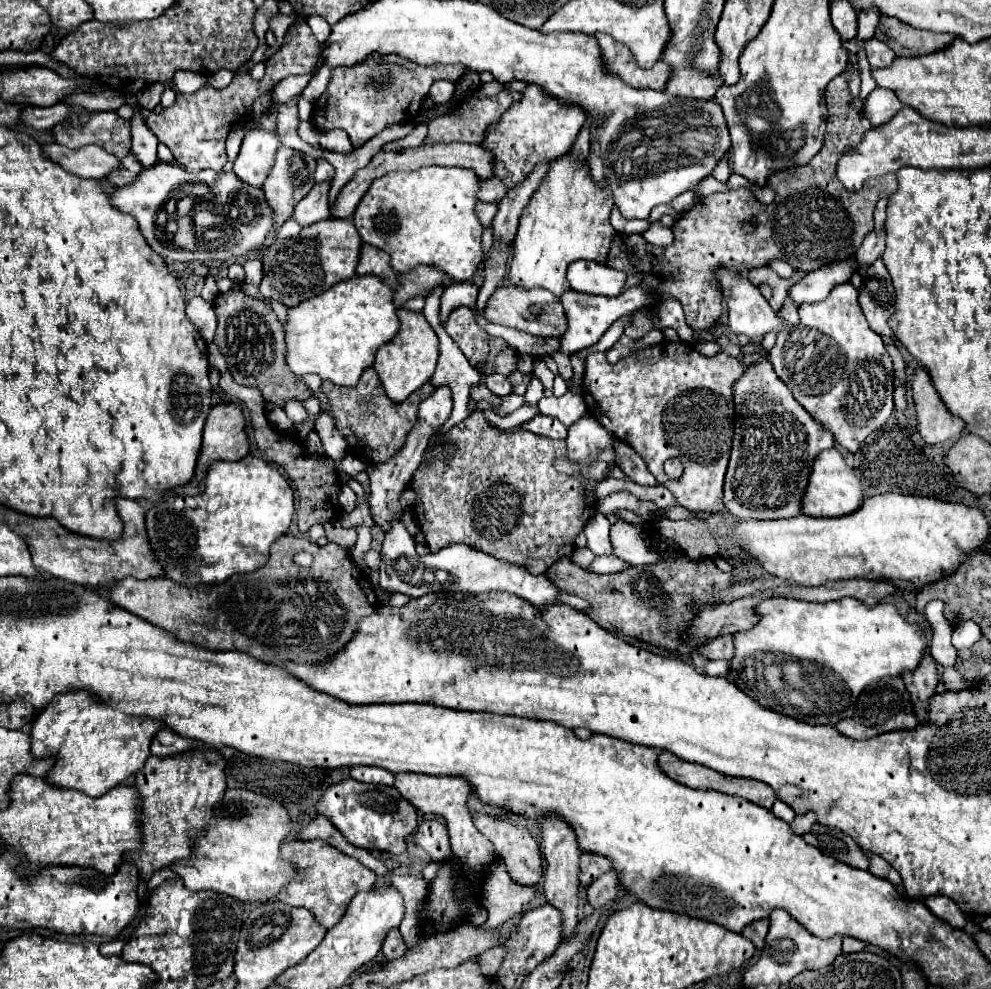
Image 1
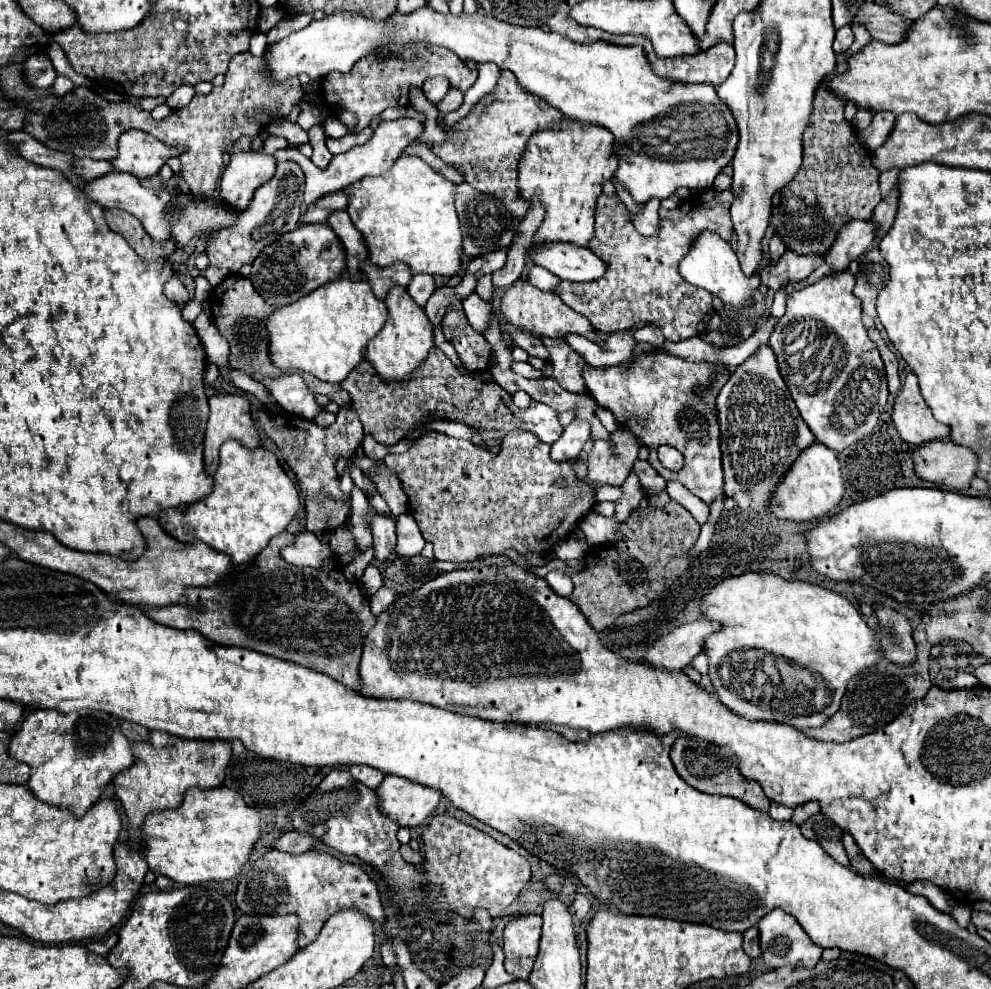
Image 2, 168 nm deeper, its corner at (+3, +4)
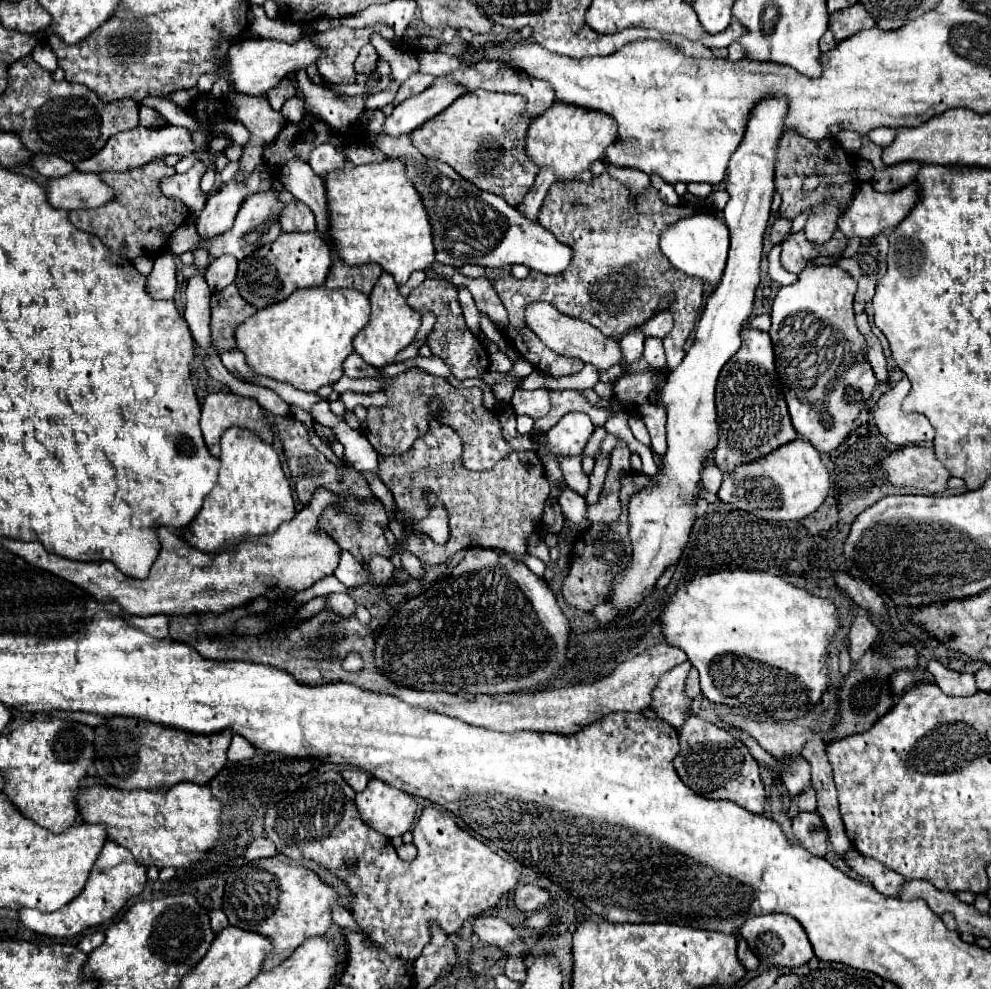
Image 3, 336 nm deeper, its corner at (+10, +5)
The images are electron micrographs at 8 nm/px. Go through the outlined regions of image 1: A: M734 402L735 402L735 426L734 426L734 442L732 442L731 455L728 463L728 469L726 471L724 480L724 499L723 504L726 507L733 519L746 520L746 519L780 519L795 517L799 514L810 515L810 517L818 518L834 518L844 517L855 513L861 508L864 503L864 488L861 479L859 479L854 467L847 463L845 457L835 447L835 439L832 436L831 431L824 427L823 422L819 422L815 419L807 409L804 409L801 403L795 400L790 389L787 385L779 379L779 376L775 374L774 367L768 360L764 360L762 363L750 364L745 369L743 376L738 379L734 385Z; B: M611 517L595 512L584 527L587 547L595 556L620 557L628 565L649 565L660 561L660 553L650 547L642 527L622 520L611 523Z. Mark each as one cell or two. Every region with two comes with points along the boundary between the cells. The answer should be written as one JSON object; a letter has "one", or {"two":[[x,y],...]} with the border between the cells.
{"A":{"two":[[833,448],[823,450],[812,462],[805,493],[801,500],[802,513]]},"B":{"two":[[612,524],[609,529],[609,540],[614,553]]}}

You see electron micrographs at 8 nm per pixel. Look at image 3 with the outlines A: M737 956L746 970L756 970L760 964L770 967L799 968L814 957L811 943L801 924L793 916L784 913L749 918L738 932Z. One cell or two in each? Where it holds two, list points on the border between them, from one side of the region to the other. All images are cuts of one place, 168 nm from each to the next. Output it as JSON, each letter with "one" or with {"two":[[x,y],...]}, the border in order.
{"A":{"two":[[738,936],[746,942],[760,963]]}}

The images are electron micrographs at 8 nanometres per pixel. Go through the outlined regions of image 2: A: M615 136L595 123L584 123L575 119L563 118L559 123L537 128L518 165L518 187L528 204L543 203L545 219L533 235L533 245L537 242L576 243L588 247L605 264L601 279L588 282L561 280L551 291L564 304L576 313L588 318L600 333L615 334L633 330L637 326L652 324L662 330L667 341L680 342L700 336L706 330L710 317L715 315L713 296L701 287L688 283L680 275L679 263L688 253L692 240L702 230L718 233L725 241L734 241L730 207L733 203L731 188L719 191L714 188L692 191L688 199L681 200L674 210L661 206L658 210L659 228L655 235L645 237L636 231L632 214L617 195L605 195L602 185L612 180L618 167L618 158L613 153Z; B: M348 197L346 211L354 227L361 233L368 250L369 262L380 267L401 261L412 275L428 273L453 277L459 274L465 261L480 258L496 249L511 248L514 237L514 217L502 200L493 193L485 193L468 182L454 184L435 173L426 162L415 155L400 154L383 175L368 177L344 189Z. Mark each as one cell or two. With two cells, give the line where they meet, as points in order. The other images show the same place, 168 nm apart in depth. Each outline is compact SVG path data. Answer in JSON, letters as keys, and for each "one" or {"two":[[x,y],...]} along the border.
{"A":{"two":[[602,193],[595,202],[593,234],[587,243],[588,246]]},"B":{"two":[[456,184],[453,204],[459,223],[461,239],[460,256],[464,259]]}}

